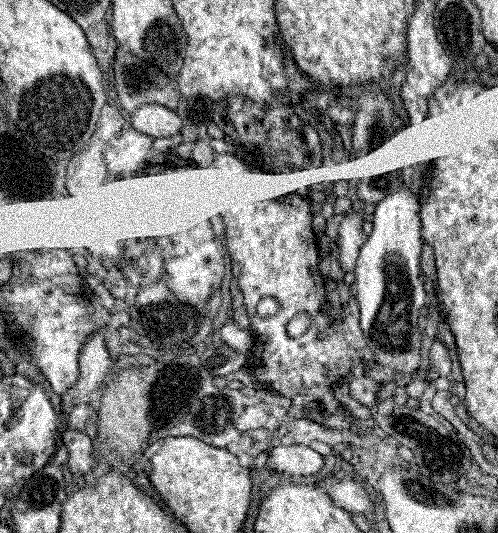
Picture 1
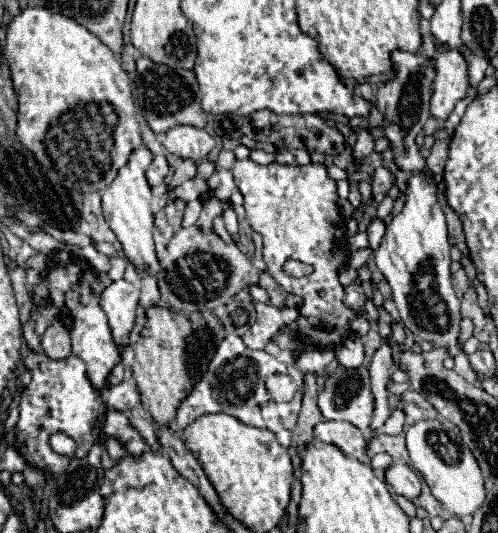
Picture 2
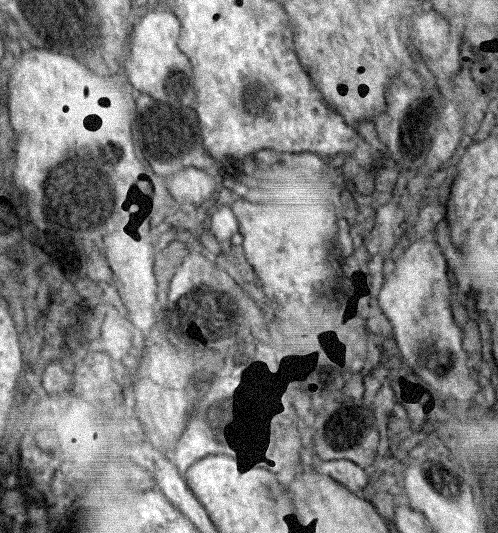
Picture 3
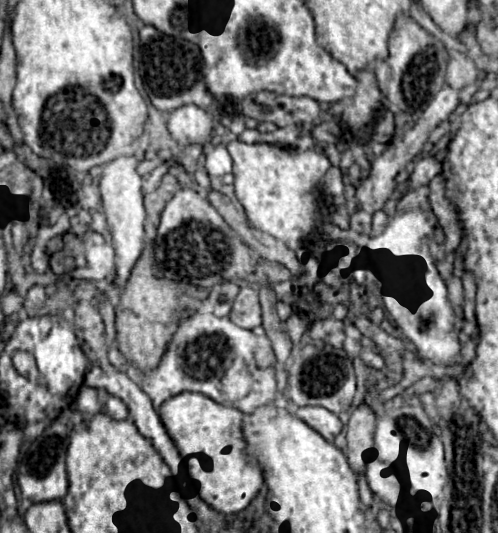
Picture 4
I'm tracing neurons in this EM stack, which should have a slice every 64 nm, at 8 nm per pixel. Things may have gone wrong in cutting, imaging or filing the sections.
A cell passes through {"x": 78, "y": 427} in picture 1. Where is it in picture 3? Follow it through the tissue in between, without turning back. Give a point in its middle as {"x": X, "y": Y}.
{"x": 132, "y": 430}

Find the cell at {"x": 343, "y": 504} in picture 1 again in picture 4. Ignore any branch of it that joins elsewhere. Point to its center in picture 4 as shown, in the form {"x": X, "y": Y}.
{"x": 384, "y": 482}

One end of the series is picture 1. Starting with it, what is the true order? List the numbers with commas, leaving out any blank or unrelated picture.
1, 2, 3, 4

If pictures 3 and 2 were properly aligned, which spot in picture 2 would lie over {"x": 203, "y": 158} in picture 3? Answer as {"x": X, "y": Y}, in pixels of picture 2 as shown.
{"x": 202, "y": 118}

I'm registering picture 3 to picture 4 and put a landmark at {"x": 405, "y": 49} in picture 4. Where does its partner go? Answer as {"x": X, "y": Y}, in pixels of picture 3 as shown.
{"x": 402, "y": 96}

